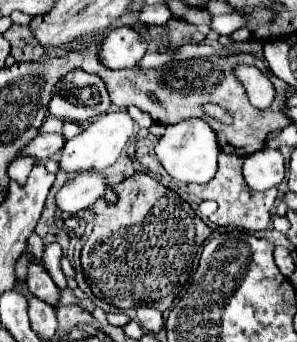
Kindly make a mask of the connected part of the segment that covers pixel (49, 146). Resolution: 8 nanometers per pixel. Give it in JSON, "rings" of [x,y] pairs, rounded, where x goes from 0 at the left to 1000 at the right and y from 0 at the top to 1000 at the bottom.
{"rings":[[[131,392],[118,398],[71,444],[57,462],[84,462],[104,456],[125,474],[152,474],[158,462],[172,462],[185,444],[199,444],[219,421],[219,404],[205,392]]]}

